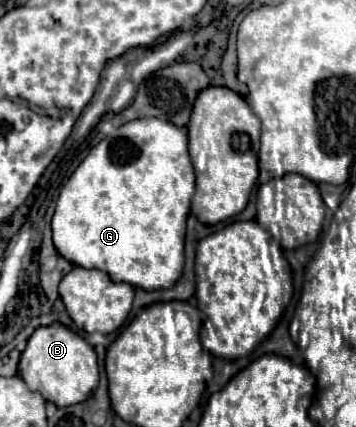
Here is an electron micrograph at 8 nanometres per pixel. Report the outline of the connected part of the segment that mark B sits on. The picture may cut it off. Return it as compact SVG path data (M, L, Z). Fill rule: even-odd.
M64 325L40 327L32 333L26 351L20 357L18 373L32 391L42 393L46 401L52 401L58 407L82 403L98 387L96 351L80 335L72 333Z

